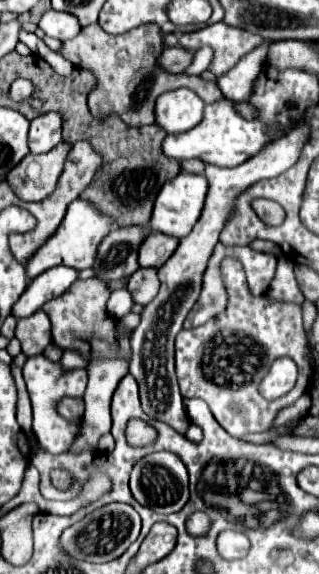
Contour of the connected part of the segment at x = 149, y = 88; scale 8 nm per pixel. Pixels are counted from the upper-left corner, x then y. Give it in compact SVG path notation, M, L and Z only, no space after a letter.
M91 24L83 28L79 36L63 42L61 54L75 66L93 72L97 78L97 86L89 92L89 102L109 102L109 110L117 114L127 126L147 126L155 122L155 100L159 94L189 86L193 90L201 90L205 100L211 104L213 100L223 98L221 90L215 82L203 80L201 76L189 76L185 72L171 74L165 72L159 64L159 56L163 52L163 32L157 24L139 26L127 34L111 36L99 24Z

